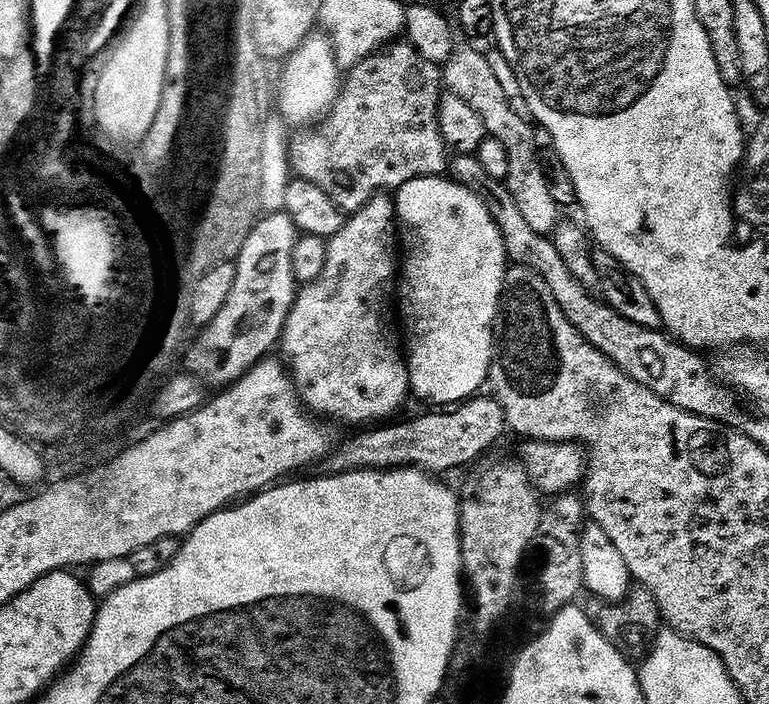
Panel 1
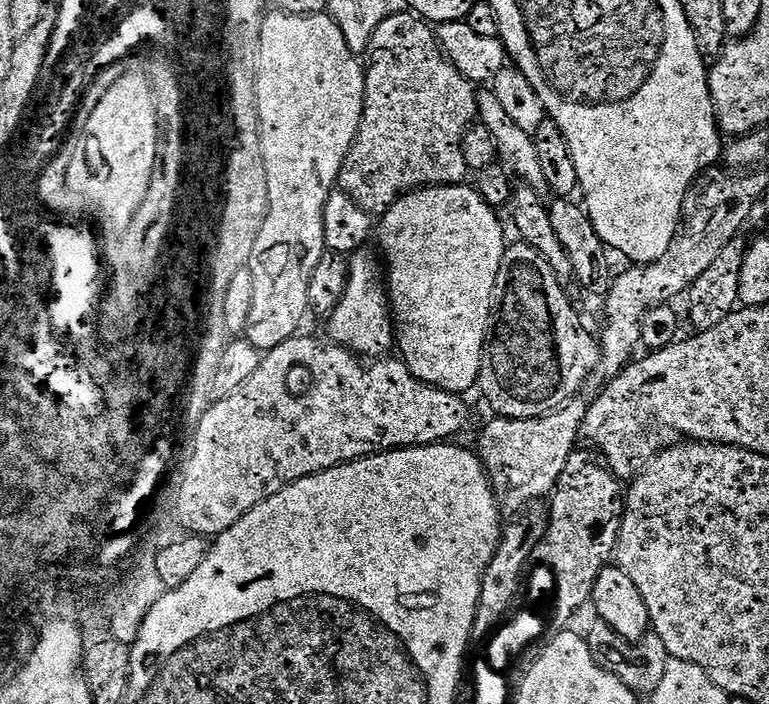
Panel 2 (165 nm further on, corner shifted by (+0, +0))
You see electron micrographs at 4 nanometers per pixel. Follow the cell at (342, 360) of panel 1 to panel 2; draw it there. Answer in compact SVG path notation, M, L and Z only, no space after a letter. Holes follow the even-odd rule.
M361 250L351 257L348 269L348 285L344 297L327 317L331 343L339 344L361 358L384 358L394 348L394 325L390 301L386 295L386 284L382 272L376 269L376 260ZM372 356L372 357L367 357Z

